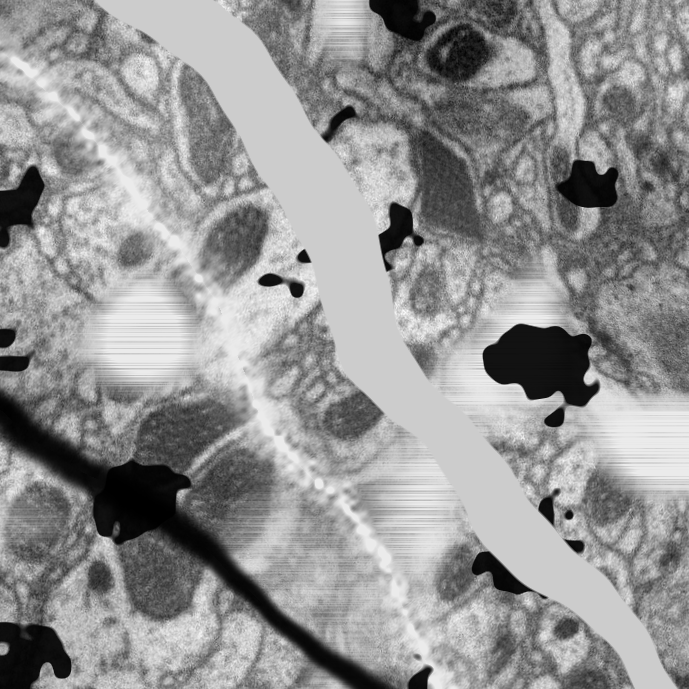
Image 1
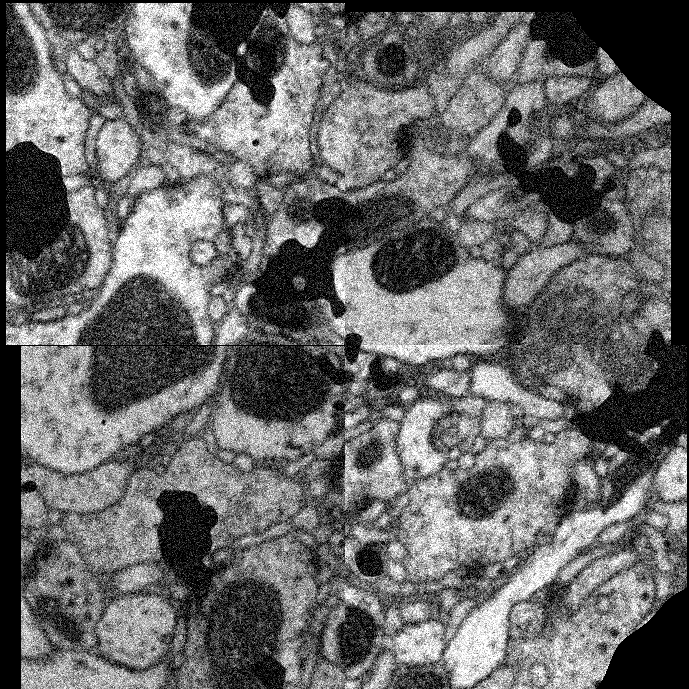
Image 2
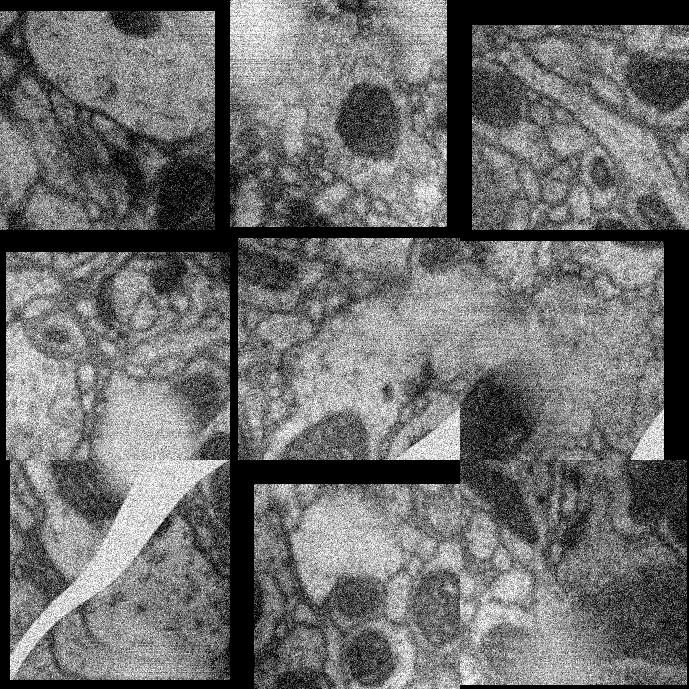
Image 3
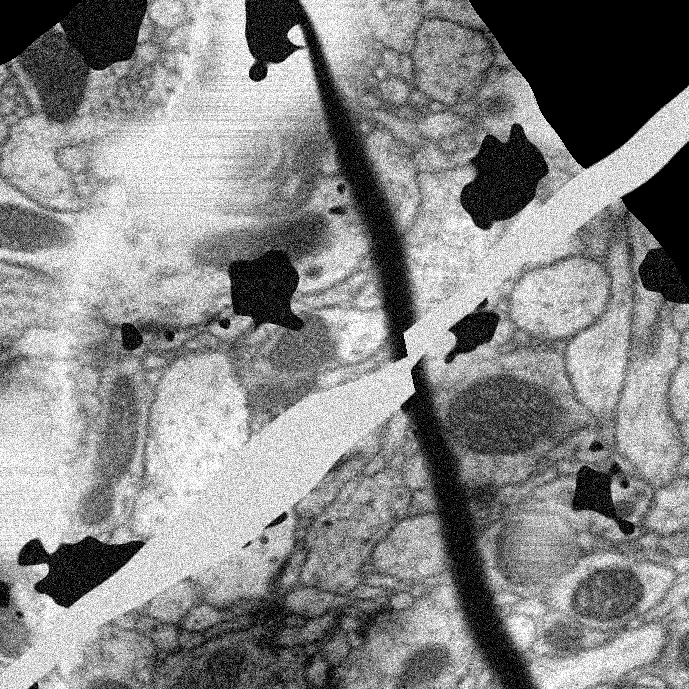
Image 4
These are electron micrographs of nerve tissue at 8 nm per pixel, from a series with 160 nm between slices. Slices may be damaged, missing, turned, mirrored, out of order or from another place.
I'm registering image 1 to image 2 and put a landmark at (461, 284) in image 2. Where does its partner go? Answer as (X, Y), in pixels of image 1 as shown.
(275, 222)

